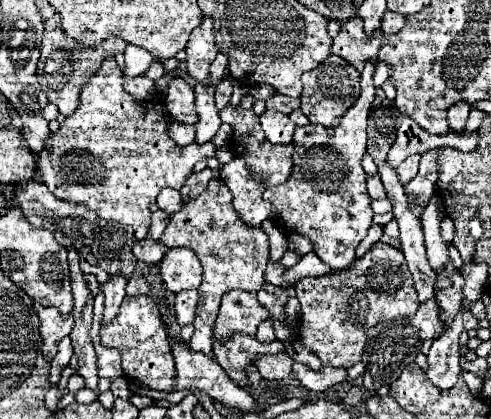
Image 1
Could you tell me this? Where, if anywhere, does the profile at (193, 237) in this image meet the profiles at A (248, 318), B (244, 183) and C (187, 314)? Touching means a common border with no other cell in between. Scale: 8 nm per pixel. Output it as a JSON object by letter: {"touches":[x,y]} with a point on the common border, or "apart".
{"A":{"touches":[220,302]},"B":{"touches":[234,206]},"C":{"touches":[196,305]}}

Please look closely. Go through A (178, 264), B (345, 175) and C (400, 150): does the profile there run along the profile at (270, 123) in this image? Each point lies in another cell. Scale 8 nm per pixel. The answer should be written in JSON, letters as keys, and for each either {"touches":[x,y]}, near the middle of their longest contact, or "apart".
{"A":"apart","B":{"touches":[293,134]},"C":"apart"}

